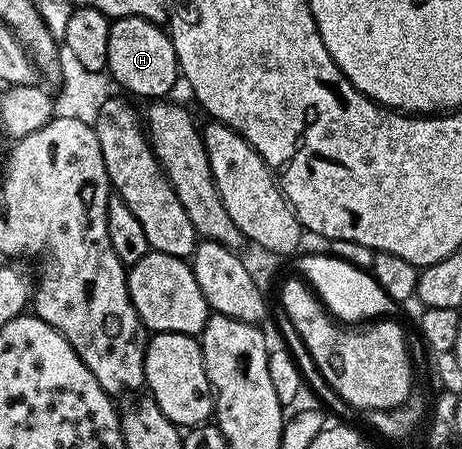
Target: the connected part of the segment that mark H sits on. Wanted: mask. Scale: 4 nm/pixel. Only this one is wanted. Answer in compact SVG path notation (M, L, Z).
M117 17L110 24L110 51L108 52L107 72L125 89L125 94L133 93L136 97L147 99L164 99L178 81L176 52L172 46L171 36L161 26L141 17Z

